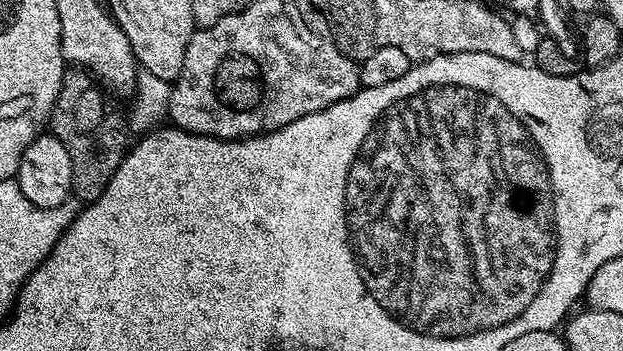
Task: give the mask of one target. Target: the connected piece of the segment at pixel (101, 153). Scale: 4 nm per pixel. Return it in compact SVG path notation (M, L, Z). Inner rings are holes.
M69 69L61 82L59 97L53 106L51 133L63 141L63 149L71 156L73 166L72 194L88 205L101 196L111 181L115 169L124 159L127 150L126 116L109 111L110 96L99 86L88 71Z

